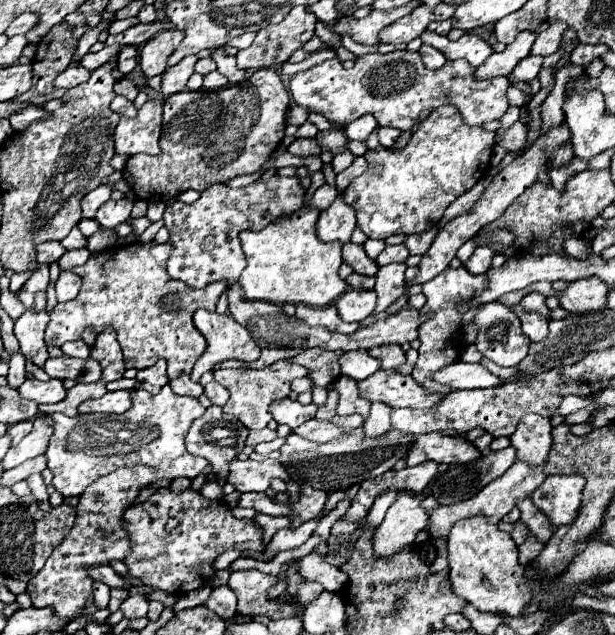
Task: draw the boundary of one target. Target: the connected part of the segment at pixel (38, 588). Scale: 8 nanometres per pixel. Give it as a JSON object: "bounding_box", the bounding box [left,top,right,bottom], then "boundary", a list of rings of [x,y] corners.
{"bounding_box":[28,466,154,618],"boundary":[[[134,466],[116,470],[106,478],[98,478],[94,486],[86,488],[86,492],[80,496],[74,528],[64,538],[62,546],[52,552],[52,556],[46,560],[44,568],[34,576],[34,580],[28,582],[28,592],[36,608],[54,606],[60,618],[74,618],[82,612],[86,598],[92,596],[92,580],[86,574],[88,568],[110,564],[110,560],[122,560],[130,552],[130,542],[126,540],[126,530],[122,528],[122,514],[128,506],[134,504],[140,490],[154,480],[154,470]]]}

